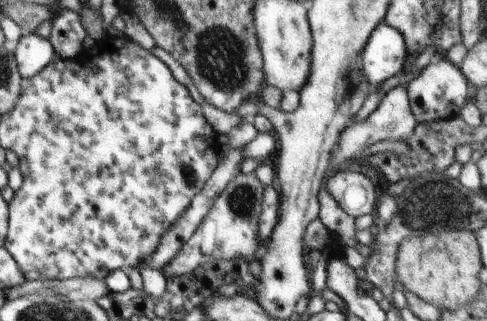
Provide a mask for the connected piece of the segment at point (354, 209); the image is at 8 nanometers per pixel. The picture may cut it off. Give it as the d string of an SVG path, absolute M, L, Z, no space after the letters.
M341 169L327 182L332 199L354 219L366 214L373 215L377 206L376 190L368 177L360 172Z

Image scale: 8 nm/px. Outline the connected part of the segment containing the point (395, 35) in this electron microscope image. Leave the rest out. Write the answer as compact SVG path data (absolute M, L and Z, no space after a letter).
M381 21L360 54L361 70L367 84L374 89L395 76L402 71L407 58L402 34Z

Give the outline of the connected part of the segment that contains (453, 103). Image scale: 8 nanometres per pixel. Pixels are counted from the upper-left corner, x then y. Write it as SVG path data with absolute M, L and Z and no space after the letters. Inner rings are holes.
M447 58L436 64L429 64L420 72L420 76L406 85L407 98L414 119L417 123L432 123L440 120L460 117L468 101L468 80Z

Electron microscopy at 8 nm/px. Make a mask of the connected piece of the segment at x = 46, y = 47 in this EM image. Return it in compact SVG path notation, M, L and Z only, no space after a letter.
M24 33L18 44L13 47L13 52L22 79L33 78L58 58L49 40L34 33Z

